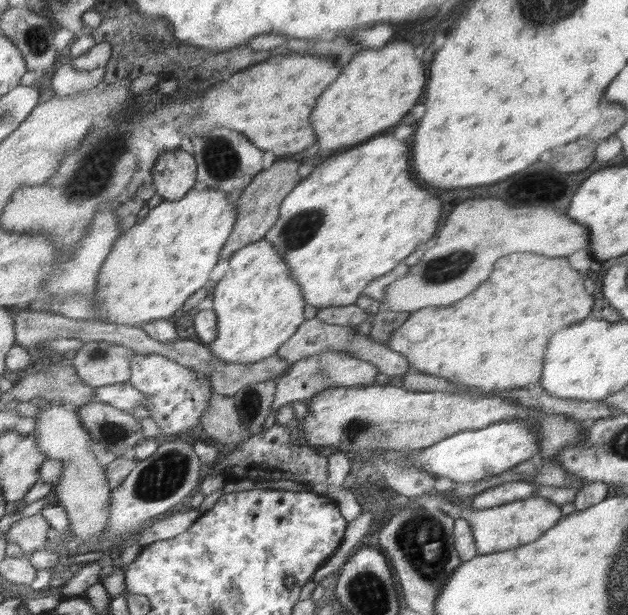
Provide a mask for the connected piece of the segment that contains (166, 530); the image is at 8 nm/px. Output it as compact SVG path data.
M189 508L188 511L177 512L168 518L165 518L155 524L145 528L139 544L147 547L150 544L176 538L184 534L196 521L202 516L198 509Z

